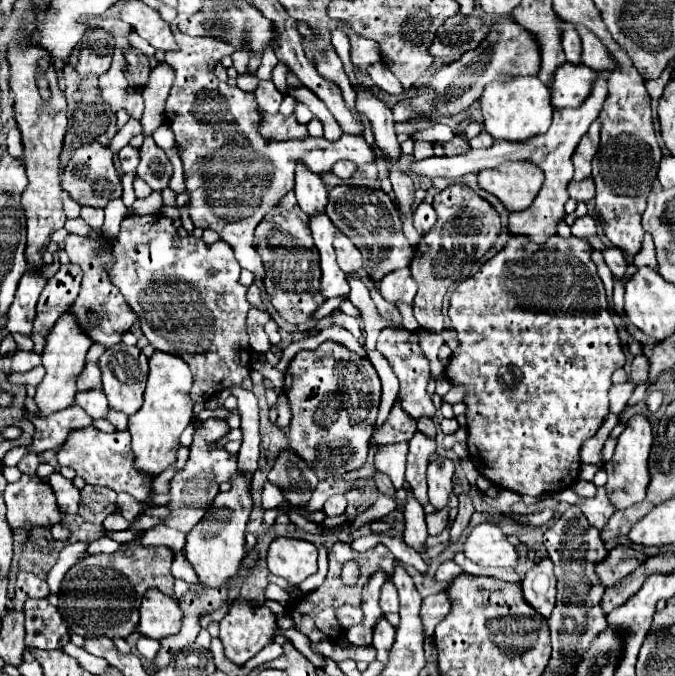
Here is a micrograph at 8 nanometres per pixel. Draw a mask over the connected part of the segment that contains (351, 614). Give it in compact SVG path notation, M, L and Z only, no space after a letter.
M341 607L337 615L339 615L339 623L345 625L345 629L349 629L351 625L363 623L363 611L357 607Z

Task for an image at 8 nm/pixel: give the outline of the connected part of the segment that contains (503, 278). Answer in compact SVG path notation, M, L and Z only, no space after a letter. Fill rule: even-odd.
M575 235L571 237L549 237L543 245L535 245L533 241L527 241L527 237L513 237L505 249L501 249L493 259L489 259L473 277L465 279L457 285L457 289L451 295L451 307L449 317L453 323L453 329L457 333L459 349L453 351L451 361L445 369L445 375L449 377L451 385L465 385L467 395L463 403L467 405L467 429L469 429L469 457L475 463L477 471L487 477L491 483L497 483L501 489L511 489L519 495L541 495L541 493L555 493L567 487L573 487L579 477L579 449L585 439L593 437L603 419L609 413L609 399L607 391L611 387L611 375L615 369L625 365L625 349L619 339L619 329L613 323L613 315L607 311L607 299L605 299L605 287L597 275L595 263L591 261L593 247L587 239L579 239ZM515 363L523 371L523 379L515 389L507 389L499 383L499 367Z

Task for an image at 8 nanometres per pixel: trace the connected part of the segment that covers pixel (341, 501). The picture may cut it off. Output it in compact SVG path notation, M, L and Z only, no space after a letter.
M343 495L329 497L327 503L325 503L325 507L323 507L323 511L327 515L341 515L341 513L345 513L345 509L347 509L347 499Z

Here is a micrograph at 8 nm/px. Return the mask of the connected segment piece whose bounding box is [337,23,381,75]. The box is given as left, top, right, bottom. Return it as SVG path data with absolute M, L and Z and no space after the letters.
M337 23L337 27L341 27L343 31L347 31L349 39L351 39L351 61L353 61L353 65L359 69L361 75L369 75L367 69L369 69L373 63L381 61L379 44L374 40L355 35L353 31L349 31L349 29L347 29L345 25L341 25L341 23Z

